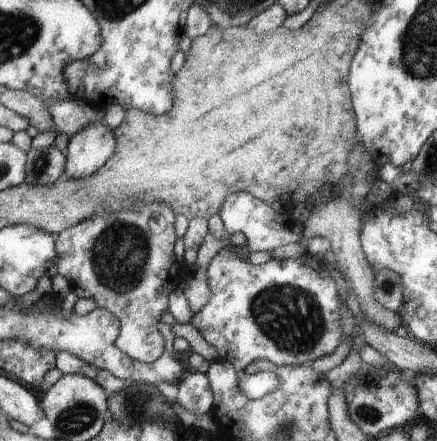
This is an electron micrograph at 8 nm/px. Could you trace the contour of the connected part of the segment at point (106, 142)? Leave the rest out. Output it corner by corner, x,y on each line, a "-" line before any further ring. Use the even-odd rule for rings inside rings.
104,123
85,126
69,138
66,178
86,178
100,170
115,154
117,138

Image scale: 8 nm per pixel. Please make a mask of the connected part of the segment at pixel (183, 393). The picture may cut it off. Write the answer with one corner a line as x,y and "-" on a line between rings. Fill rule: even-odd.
190,371
178,384
178,402
186,410
204,414
214,408
214,392
206,373

